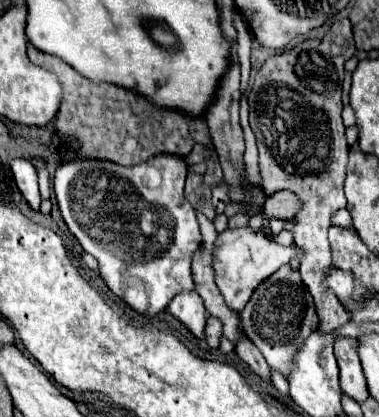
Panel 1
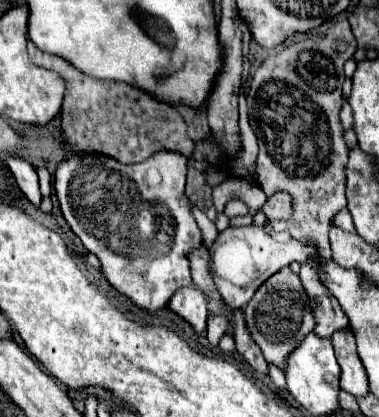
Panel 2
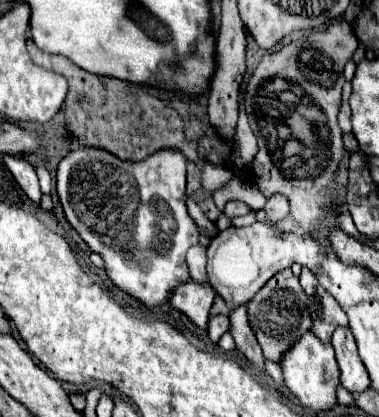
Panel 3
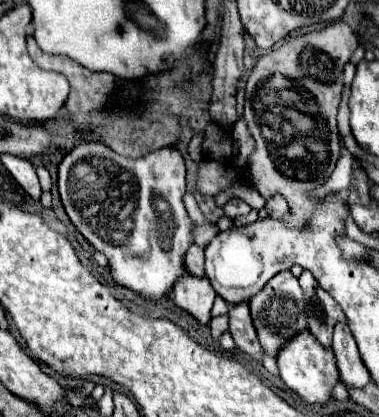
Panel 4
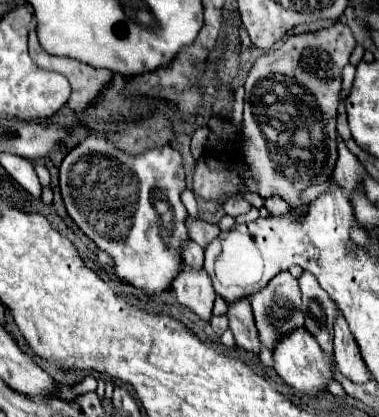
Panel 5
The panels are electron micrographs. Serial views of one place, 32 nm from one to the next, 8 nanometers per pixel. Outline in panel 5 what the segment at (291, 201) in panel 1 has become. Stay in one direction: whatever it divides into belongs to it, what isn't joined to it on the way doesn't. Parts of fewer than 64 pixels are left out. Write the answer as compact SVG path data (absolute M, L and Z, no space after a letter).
M270 196L270 198L266 198L266 210L272 214L272 216L282 216L282 214L288 214L290 212L290 206L288 206L288 202L284 200L284 198L280 198L280 196Z

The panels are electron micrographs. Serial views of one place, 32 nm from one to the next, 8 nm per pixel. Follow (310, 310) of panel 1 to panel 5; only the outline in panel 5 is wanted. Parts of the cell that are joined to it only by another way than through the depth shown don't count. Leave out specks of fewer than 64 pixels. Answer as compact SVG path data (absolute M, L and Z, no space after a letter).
M280 272L276 276L276 280L270 280L270 284L266 284L260 292L254 292L250 296L250 304L254 310L254 318L256 318L256 328L260 334L260 342L266 348L274 348L274 342L284 336L286 332L300 328L304 324L304 314L300 310L300 288L298 288L298 280L290 274L290 272Z

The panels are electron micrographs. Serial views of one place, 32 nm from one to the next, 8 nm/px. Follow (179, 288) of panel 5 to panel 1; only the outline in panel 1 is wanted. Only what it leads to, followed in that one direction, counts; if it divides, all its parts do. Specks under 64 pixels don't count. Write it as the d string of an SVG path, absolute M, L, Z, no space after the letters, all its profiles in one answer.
M184 290L176 294L176 298L172 298L168 304L168 312L188 326L196 338L202 338L206 326L206 308L202 296L196 290Z

